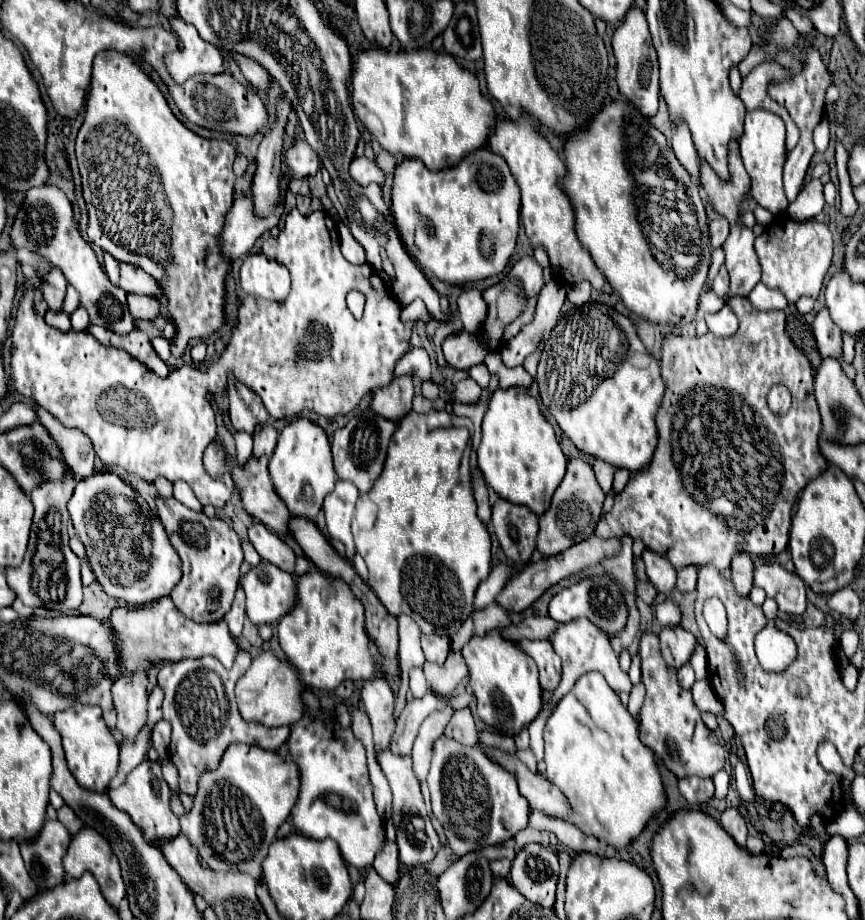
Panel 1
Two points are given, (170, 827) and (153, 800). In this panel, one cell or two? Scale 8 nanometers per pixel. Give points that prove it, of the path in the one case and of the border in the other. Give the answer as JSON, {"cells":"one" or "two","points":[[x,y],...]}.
{"cells":"one","points":[[157,815]]}

